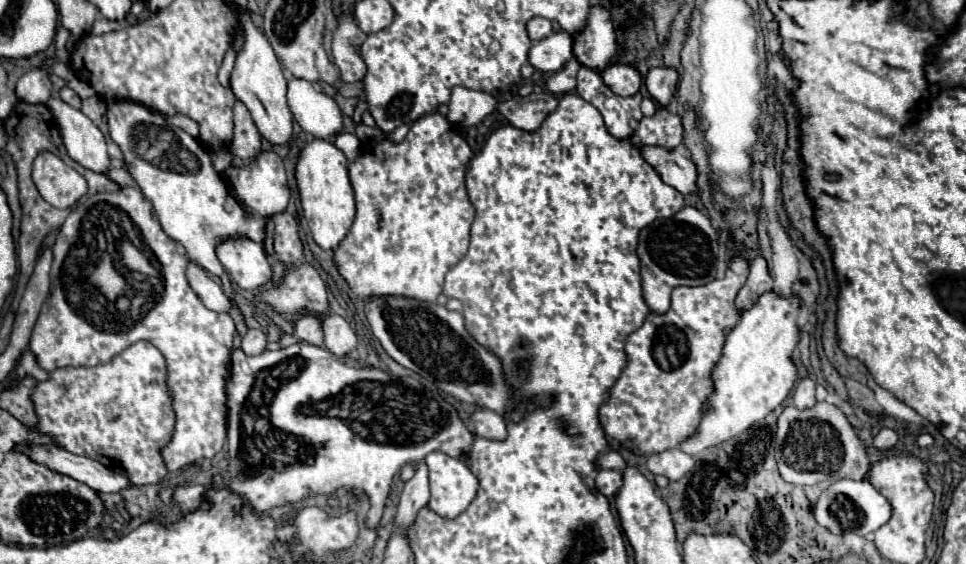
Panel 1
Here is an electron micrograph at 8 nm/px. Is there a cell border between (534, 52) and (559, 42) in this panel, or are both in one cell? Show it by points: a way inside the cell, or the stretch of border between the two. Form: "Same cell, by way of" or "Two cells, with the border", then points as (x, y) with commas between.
Same cell, by way of (536, 51)

